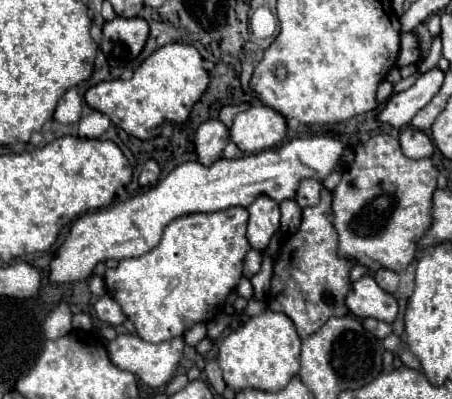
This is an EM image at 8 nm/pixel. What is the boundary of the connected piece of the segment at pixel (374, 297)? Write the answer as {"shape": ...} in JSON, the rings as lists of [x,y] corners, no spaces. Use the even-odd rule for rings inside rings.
{"shape":[[[366,274],[352,284],[346,306],[358,318],[376,318],[382,322],[394,322],[398,315],[398,303],[392,294],[378,288],[374,276]]]}

